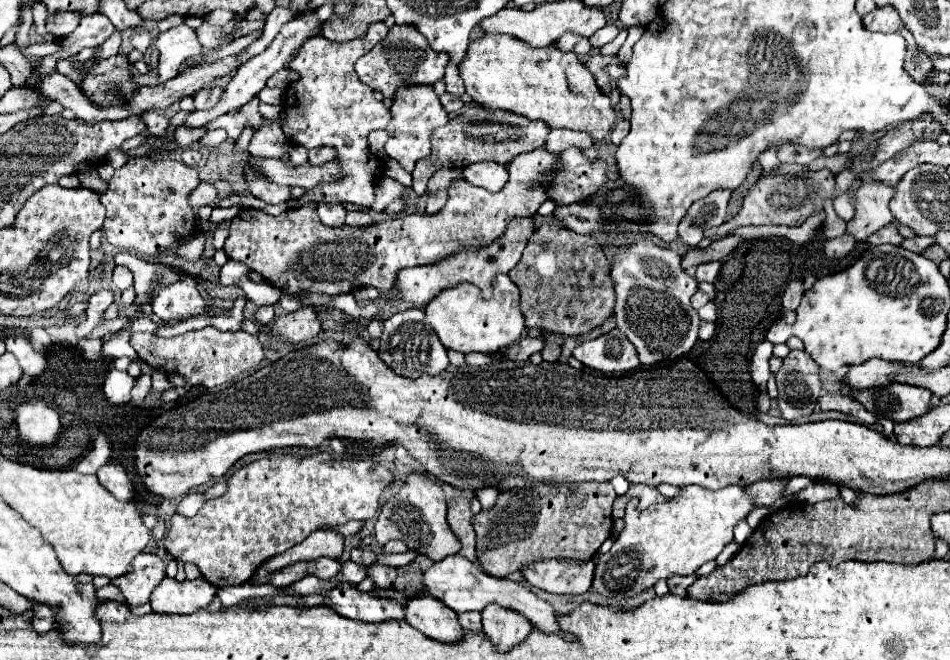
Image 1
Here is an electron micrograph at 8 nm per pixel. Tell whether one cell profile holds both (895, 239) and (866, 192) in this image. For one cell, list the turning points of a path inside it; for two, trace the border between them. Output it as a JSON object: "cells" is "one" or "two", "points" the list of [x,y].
{"cells":"two","points":[[866,241],[871,235],[873,235],[873,233],[879,231],[881,227],[890,225],[892,222],[894,222]]}

